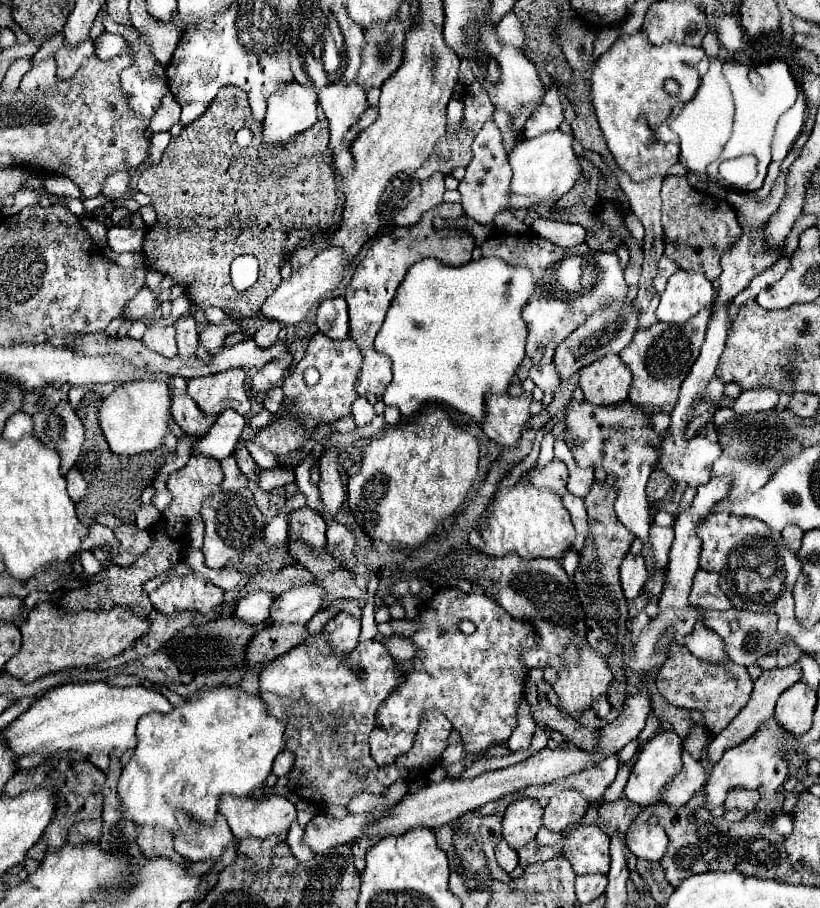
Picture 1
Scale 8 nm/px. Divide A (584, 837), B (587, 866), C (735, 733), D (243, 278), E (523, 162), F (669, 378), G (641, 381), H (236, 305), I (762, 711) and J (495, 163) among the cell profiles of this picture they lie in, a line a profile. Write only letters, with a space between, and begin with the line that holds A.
A B
C I
D
E
F G
H
J

